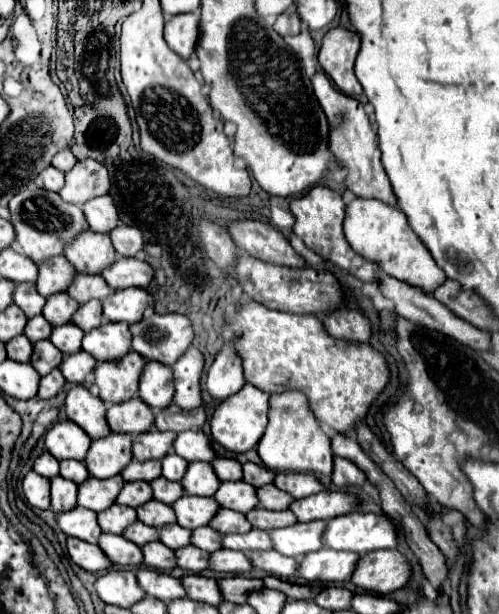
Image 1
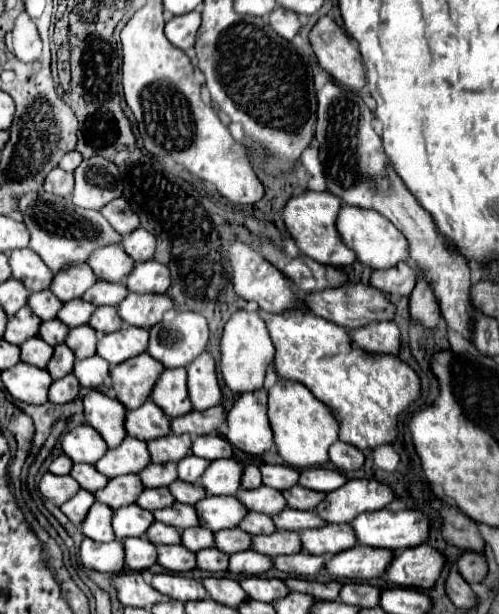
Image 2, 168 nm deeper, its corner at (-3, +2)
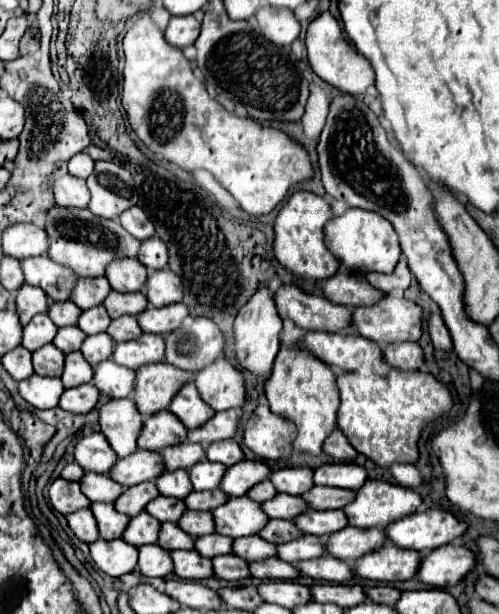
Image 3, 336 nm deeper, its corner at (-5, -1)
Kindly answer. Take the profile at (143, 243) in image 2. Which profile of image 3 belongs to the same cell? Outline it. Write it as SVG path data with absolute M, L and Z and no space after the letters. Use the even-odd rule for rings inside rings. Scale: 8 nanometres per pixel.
M157 236L145 240L145 242L141 244L141 250L139 250L137 260L139 260L145 268L149 268L149 272L165 268L167 262L169 262L169 254L167 254L165 242L161 242L161 238L157 238Z

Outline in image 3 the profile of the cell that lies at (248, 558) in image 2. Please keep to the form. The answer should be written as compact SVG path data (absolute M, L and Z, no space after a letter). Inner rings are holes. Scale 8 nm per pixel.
M267 558L261 562L251 562L251 576L261 580L295 580L299 578L297 568L293 564L281 562L279 558Z

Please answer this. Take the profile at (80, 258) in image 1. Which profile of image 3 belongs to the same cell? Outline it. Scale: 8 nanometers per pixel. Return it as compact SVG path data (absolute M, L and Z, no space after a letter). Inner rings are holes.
M123 258L109 264L107 278L117 292L141 292L145 288L147 268L137 258Z

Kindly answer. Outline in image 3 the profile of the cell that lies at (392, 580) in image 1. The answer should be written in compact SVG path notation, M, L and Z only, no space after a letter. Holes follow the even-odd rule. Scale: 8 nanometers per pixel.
M447 544L433 552L423 554L417 578L427 584L447 588L457 586L475 566L477 554L465 546Z

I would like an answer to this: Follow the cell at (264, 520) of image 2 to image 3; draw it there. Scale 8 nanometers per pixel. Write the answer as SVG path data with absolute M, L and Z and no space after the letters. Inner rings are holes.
M271 520L259 532L259 536L267 542L273 542L273 544L285 544L285 542L297 540L301 536L301 530L297 530L293 520Z

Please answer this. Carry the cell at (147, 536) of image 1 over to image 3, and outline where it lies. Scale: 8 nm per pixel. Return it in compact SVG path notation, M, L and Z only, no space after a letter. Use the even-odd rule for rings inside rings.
M165 522L161 526L157 544L165 550L193 550L195 548L193 538L189 538L189 534L181 532L181 528L173 522Z

